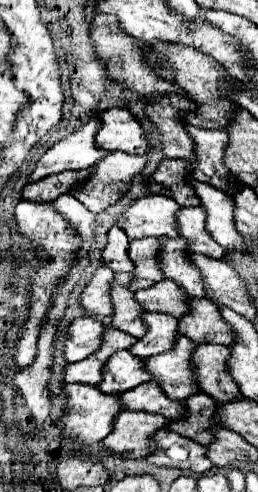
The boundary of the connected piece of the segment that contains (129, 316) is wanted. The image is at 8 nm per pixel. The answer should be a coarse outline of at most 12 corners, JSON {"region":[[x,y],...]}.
{"region":[[115,274],[109,288],[111,326],[135,338],[145,334],[141,306],[127,288],[131,276]]}

